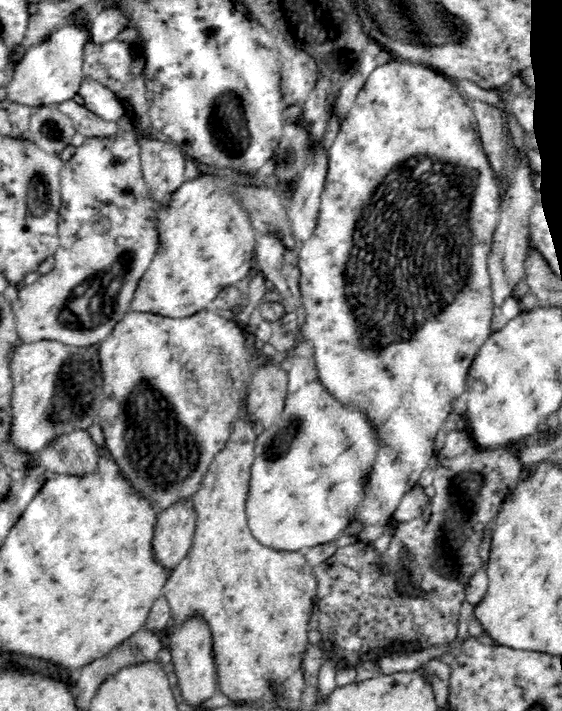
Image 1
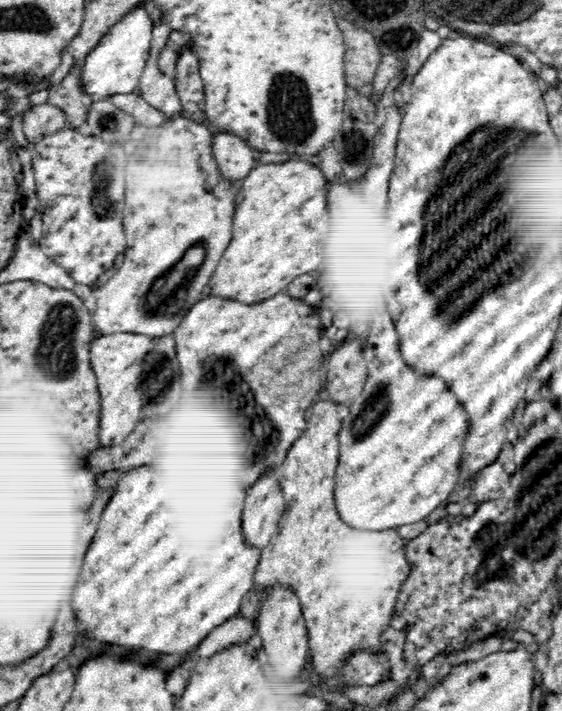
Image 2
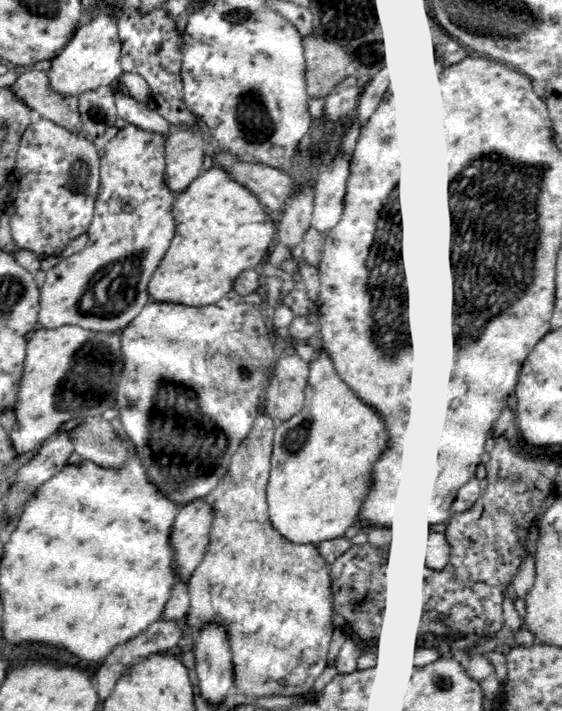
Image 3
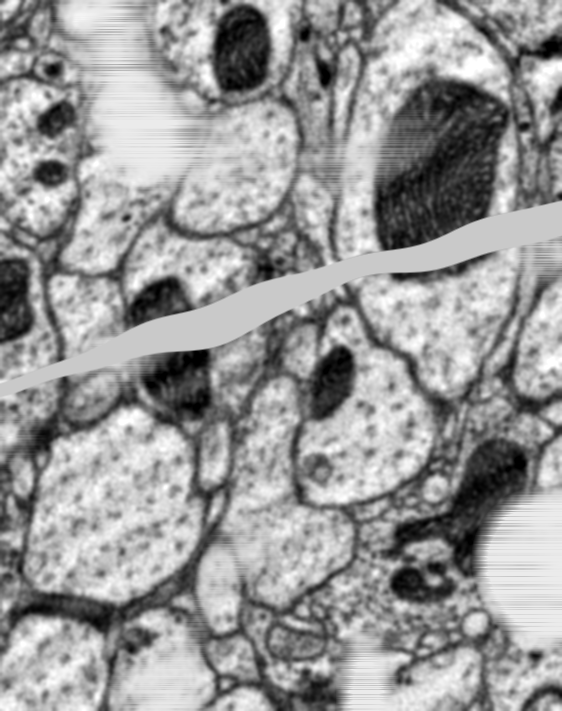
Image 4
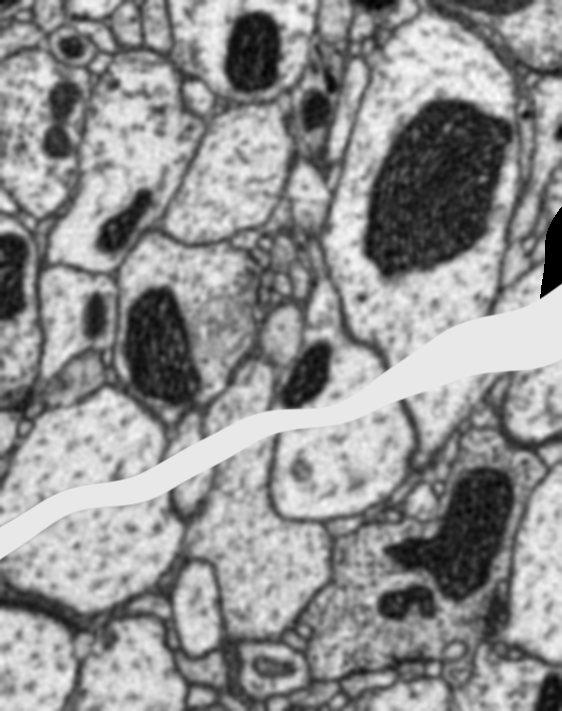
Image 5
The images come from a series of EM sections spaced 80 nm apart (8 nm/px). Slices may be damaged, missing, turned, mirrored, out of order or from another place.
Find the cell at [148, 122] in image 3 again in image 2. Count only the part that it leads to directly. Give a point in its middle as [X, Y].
[139, 110]

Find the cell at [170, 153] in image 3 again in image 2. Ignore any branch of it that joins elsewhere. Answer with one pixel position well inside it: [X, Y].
[236, 160]

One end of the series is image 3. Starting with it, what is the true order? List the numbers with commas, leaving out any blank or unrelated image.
3, 1, 2, 5, 4

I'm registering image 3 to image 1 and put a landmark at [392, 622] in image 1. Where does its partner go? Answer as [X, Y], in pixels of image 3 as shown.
[444, 614]

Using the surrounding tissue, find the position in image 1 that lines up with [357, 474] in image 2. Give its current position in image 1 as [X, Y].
[276, 489]

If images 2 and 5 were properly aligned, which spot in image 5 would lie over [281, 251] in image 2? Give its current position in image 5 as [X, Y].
[227, 201]

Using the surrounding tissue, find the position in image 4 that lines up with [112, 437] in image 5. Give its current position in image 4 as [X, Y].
[133, 462]

